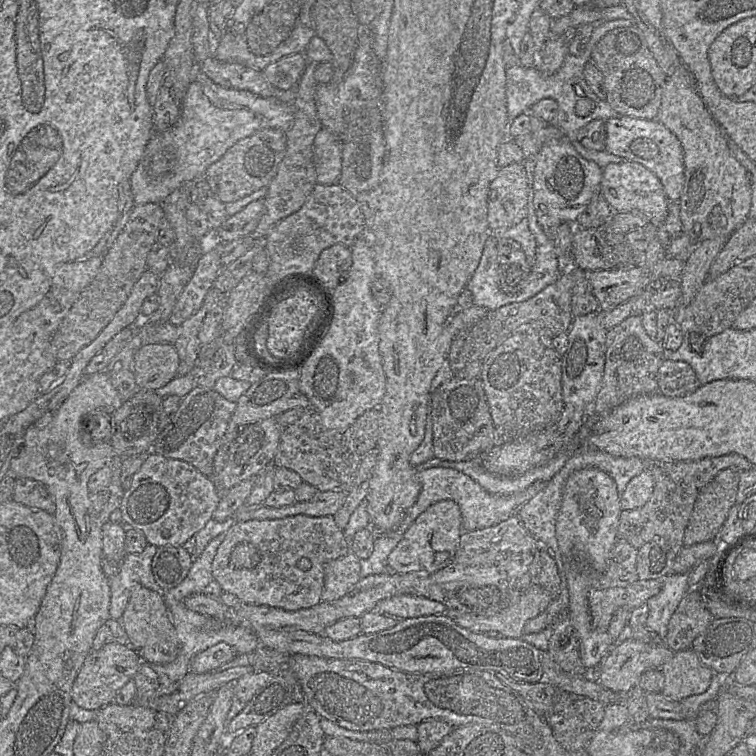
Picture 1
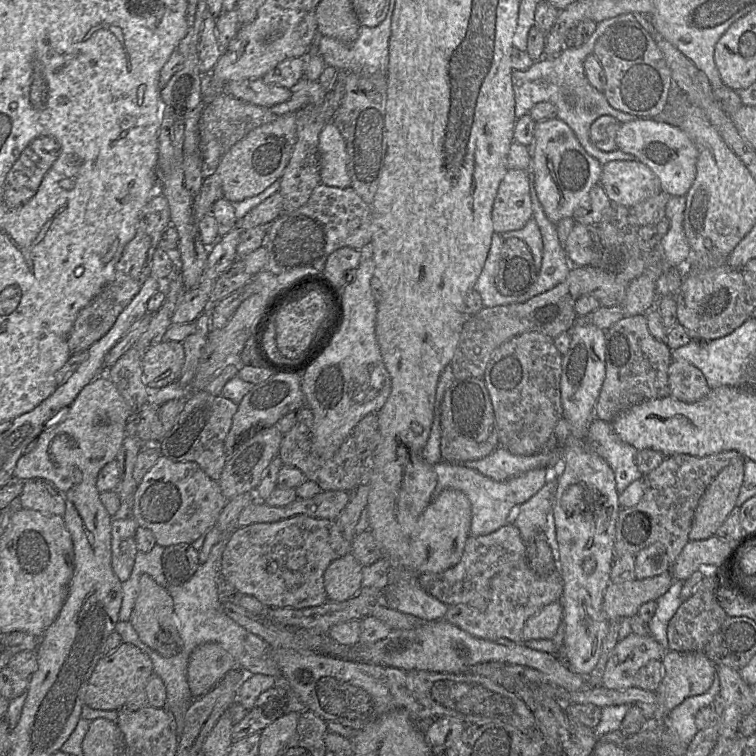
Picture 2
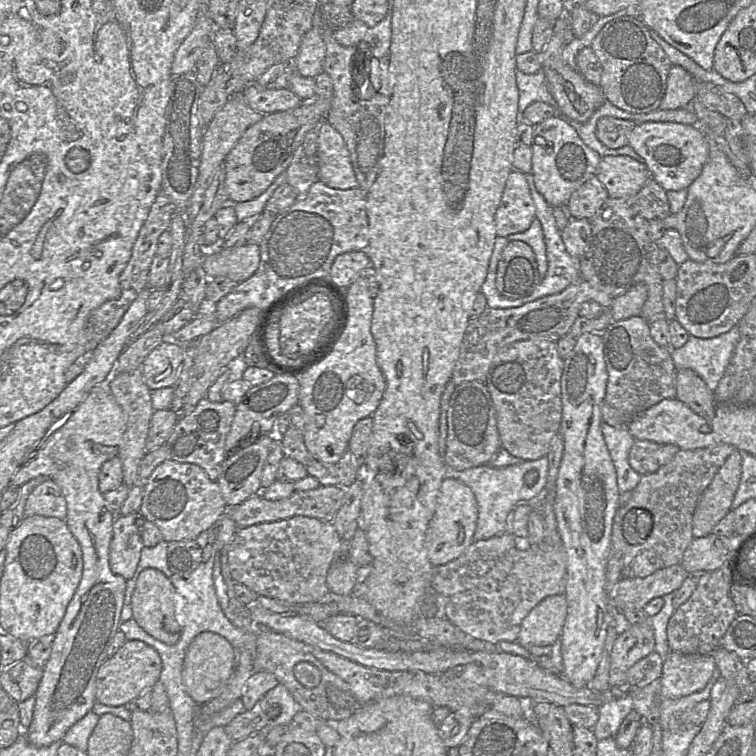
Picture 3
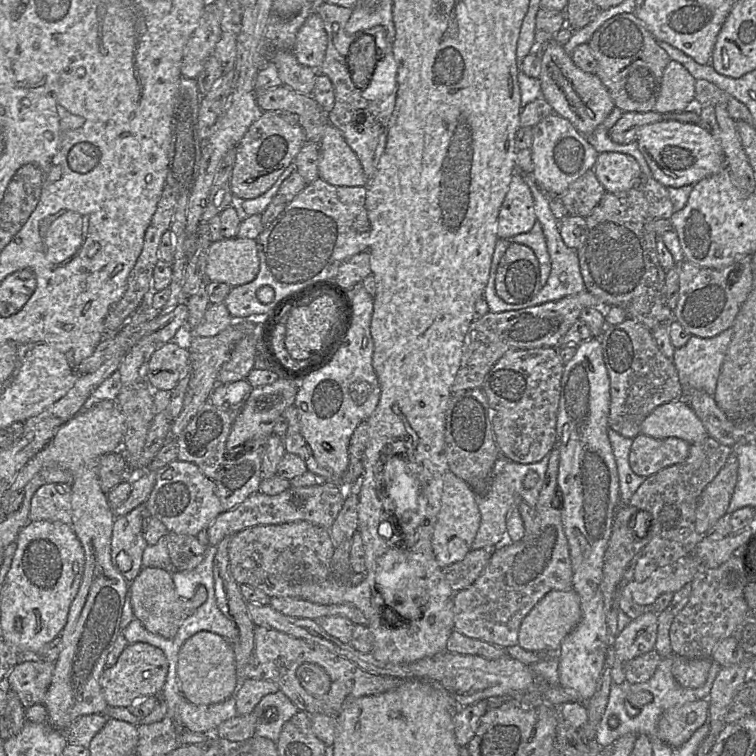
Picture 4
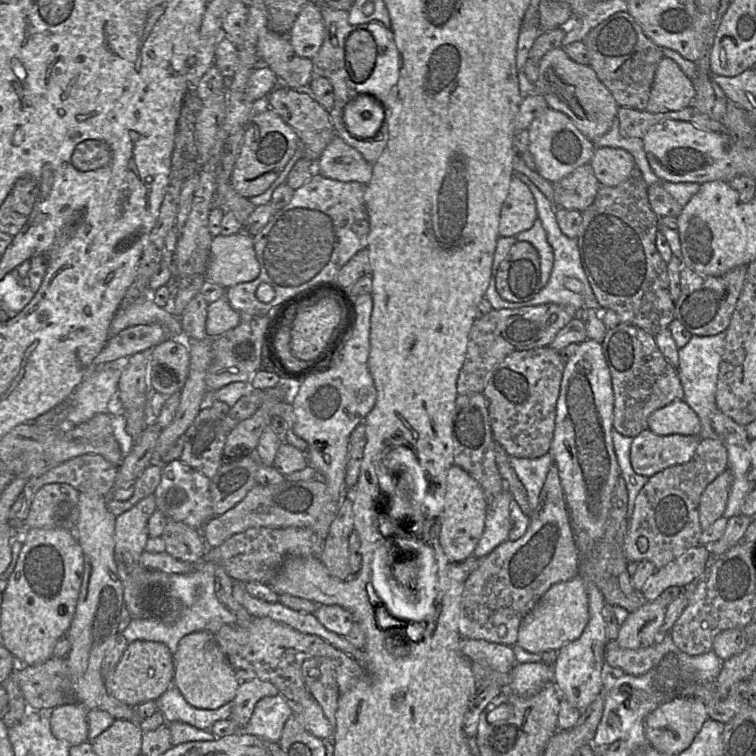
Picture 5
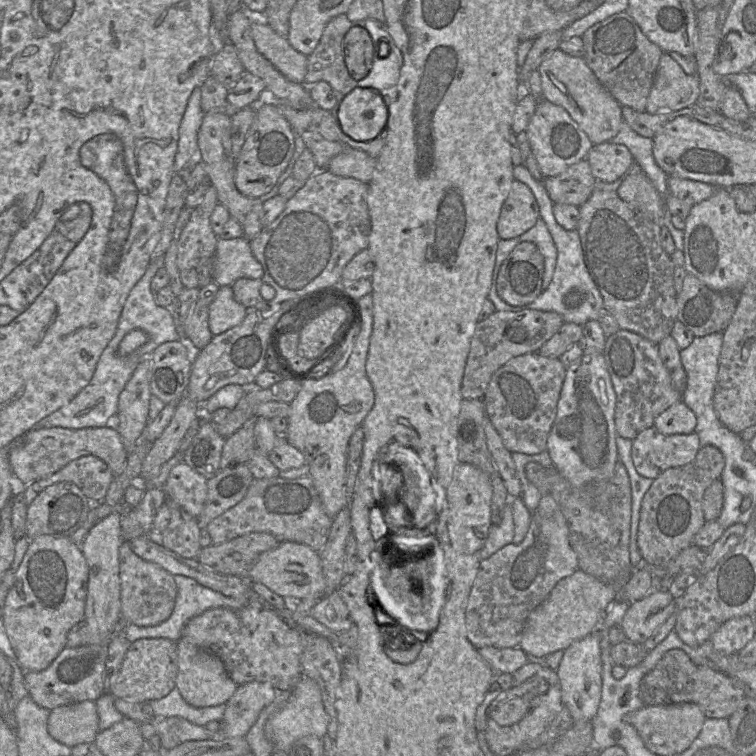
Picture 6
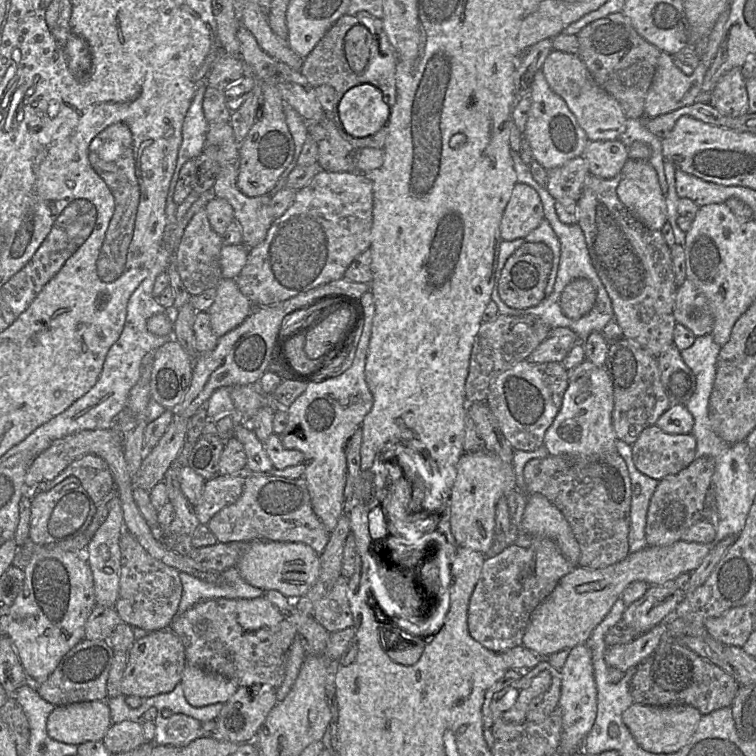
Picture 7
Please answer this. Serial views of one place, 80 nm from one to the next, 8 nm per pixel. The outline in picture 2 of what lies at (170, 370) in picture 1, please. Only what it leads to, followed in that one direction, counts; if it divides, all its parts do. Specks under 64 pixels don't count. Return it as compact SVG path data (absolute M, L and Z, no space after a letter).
M163 340L142 354L144 382L151 392L155 392L177 381L183 365L183 344Z

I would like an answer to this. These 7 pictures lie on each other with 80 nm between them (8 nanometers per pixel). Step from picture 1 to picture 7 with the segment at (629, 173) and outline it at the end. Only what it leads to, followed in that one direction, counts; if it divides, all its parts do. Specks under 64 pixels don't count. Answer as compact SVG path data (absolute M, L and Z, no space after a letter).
M617 140L588 141L582 154L588 163L589 173L612 179L620 174L629 160L628 147Z

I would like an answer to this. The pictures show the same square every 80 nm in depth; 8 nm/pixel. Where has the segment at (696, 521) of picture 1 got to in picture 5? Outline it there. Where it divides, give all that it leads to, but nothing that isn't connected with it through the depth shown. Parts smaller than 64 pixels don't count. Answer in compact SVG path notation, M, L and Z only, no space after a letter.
M726 469L702 492L698 506L702 530L708 529L717 519L723 517L732 482L733 475L730 469Z

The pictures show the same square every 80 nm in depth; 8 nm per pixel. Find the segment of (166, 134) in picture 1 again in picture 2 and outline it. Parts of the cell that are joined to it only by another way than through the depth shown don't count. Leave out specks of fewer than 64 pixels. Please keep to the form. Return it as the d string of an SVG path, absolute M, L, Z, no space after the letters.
M226 92L222 93L203 106L199 122L200 149L203 151L208 143L218 142L225 151L228 151L251 130L271 122L275 118L276 115L272 113L270 108L242 101Z

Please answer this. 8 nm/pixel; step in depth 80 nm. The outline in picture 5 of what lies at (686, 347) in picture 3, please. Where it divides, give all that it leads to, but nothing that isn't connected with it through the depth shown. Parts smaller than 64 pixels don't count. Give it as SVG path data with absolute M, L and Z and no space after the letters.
M721 332L713 336L692 335L689 342L678 350L679 365L677 373L683 388L684 401L698 416L700 420L701 439L719 439L712 428L712 413L717 410L715 403L716 384L719 366L724 351L726 333Z

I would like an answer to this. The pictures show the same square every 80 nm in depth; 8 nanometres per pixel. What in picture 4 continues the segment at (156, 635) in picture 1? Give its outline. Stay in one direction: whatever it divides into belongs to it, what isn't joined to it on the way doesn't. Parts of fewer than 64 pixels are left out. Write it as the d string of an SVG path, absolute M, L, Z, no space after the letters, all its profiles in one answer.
M143 567L139 574L129 583L131 596L130 605L134 618L138 619L142 625L151 633L164 638L173 638L182 622L202 605L207 597L204 586L198 586L194 597L185 600L176 593L172 576L164 569L157 567Z

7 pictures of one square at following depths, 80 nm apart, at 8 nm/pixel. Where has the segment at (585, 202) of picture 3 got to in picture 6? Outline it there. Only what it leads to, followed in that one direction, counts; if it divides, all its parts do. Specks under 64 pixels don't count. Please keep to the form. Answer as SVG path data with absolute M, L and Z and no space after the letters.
M586 159L568 167L563 173L543 179L543 185L554 204L580 207L590 197L596 179Z

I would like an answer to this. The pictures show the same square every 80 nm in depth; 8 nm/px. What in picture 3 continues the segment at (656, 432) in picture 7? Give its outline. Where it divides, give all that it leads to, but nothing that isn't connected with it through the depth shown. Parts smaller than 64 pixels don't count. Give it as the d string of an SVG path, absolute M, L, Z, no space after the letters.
M635 439L629 452L629 464L640 475L648 475L669 463L679 450L676 445Z

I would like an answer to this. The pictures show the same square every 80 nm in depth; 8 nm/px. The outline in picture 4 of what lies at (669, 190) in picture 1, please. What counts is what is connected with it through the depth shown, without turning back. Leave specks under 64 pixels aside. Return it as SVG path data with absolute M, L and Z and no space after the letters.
M674 120L648 124L640 128L636 142L651 170L652 178L665 187L695 185L726 167L726 159L719 142L708 129L698 124Z

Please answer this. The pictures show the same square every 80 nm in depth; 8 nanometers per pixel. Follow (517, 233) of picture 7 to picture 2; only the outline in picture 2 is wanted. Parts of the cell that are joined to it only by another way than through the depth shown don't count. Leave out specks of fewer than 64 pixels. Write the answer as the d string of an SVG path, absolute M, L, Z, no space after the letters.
M508 169L492 209L494 232L504 233L522 229L533 216L528 171Z

